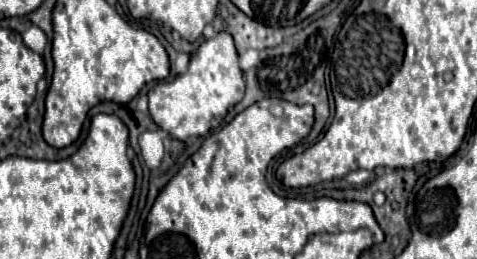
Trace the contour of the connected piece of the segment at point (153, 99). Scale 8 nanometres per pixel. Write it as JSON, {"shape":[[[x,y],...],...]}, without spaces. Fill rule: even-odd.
{"shape":[[[219,32],[215,38],[205,40],[197,48],[185,74],[177,76],[173,82],[157,82],[149,90],[149,114],[161,130],[185,142],[191,136],[209,136],[213,130],[217,130],[243,94],[245,80],[239,68],[233,38],[227,32]]]}

